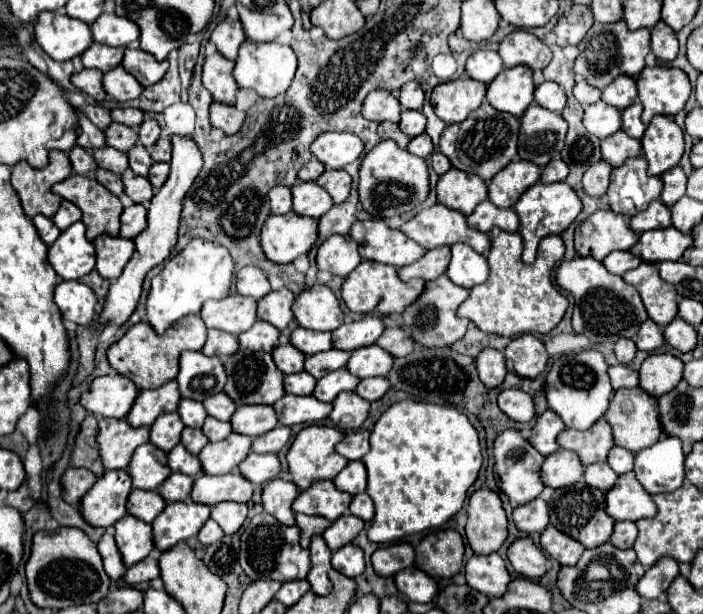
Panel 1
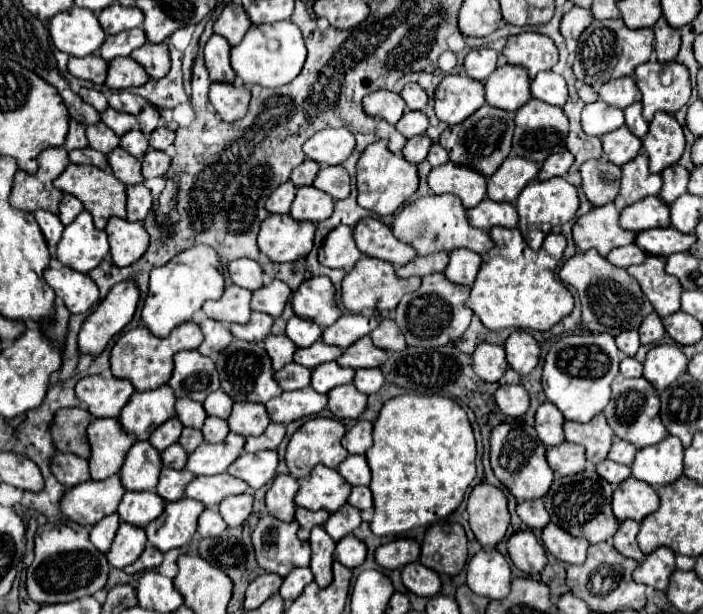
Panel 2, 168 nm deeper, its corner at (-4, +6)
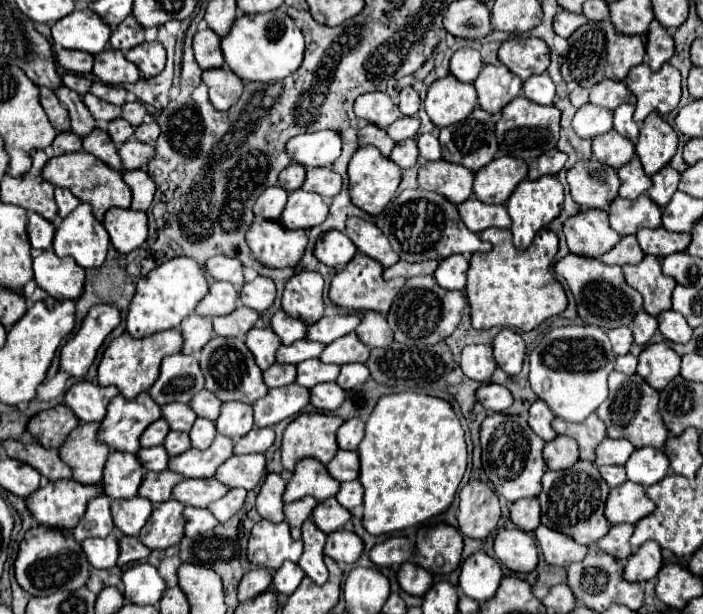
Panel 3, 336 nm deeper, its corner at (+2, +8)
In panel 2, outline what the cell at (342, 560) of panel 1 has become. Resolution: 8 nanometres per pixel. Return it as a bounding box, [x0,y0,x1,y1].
[334,534,366,568]

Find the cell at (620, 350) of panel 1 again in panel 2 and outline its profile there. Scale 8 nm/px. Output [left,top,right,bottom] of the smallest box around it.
[616,330,640,356]

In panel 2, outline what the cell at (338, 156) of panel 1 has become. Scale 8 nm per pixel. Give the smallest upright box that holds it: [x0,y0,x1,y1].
[304,128,354,166]

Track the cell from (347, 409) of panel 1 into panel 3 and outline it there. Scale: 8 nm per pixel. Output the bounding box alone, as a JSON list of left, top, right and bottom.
[310,382,346,410]

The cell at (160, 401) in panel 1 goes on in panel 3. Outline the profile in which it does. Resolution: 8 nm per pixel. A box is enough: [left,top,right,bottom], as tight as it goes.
[98,392,160,454]

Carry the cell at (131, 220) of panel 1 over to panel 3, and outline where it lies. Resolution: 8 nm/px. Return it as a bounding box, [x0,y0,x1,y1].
[124,170,156,210]

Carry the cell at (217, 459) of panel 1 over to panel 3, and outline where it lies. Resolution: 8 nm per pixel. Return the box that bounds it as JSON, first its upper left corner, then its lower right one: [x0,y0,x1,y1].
[168,436,234,474]

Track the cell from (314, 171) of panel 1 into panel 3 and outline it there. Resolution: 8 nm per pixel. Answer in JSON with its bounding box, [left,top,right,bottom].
[278,164,306,192]

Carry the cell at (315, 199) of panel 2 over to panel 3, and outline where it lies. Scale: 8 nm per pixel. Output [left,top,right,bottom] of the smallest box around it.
[280,190,328,230]

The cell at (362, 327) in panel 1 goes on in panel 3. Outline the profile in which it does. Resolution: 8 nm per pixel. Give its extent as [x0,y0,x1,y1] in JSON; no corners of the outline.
[306,314,360,344]

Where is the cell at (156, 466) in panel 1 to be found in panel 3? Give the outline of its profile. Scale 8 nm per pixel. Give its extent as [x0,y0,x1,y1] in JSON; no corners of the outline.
[102,452,142,500]

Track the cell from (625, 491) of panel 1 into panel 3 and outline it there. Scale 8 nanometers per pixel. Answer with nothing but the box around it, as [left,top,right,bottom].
[606,482,654,526]

